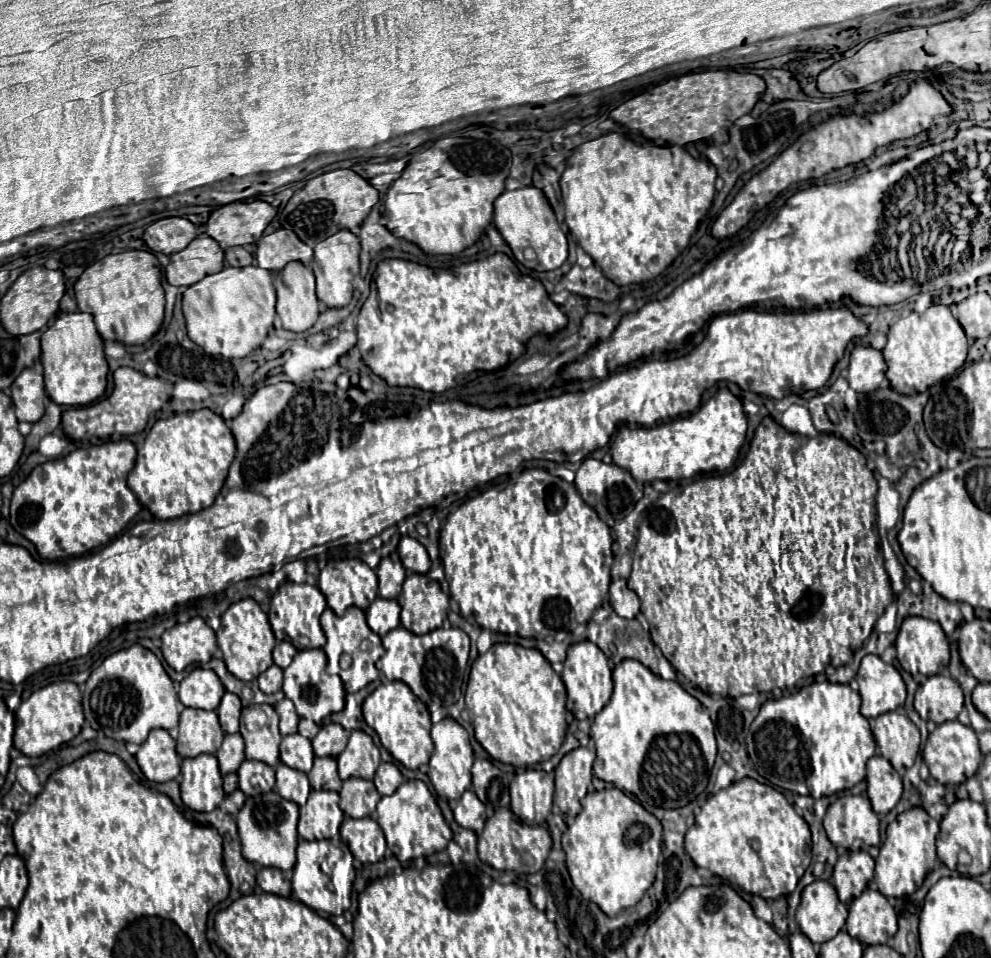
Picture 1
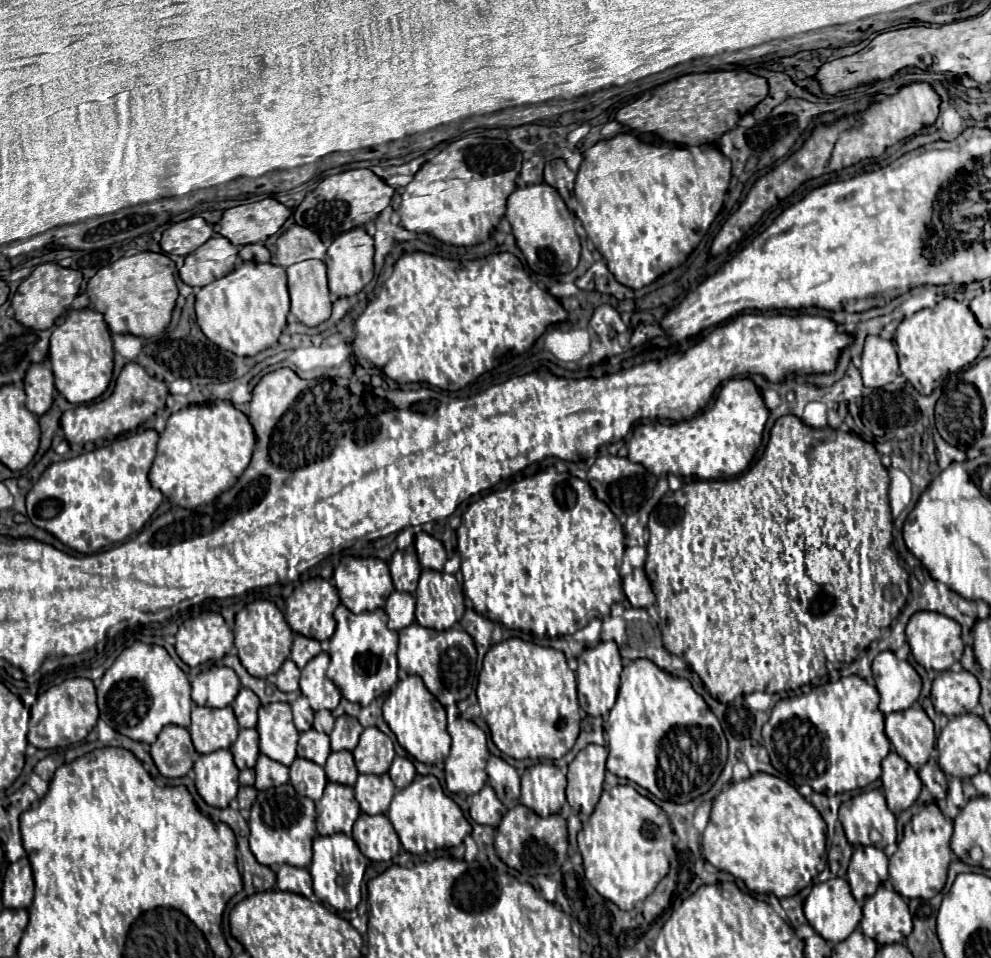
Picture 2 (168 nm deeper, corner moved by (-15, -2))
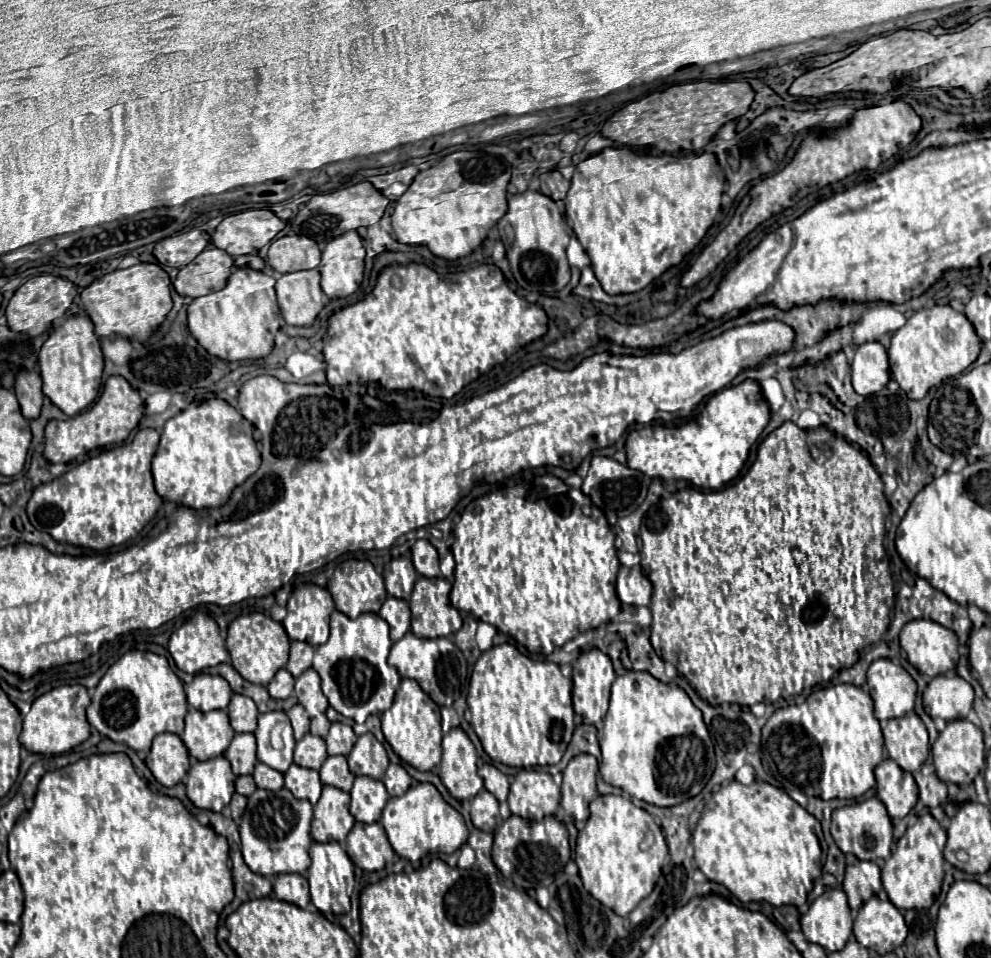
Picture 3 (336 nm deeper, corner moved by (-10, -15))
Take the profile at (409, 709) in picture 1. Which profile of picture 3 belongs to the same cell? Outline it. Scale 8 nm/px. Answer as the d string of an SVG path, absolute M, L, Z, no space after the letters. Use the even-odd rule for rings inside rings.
M403 679L393 705L381 715L381 729L385 735L385 741L393 747L393 751L409 765L413 765L417 771L431 771L441 763L443 749L441 728L441 715L439 709L429 695L421 691L421 687L413 679Z

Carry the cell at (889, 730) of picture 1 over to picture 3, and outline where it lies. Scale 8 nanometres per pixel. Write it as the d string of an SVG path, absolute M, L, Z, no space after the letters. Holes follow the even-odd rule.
M911 711L905 717L883 723L885 749L889 757L909 773L915 773L931 753L923 721Z

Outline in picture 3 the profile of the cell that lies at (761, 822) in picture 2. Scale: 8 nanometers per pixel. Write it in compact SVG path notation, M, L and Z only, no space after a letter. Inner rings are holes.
M733 779L725 783L703 809L703 817L693 833L695 861L707 879L723 883L741 903L767 901L773 907L803 905L813 881L821 873L821 849L819 837L815 833L817 827L819 821L809 815L799 803L795 803L783 789L777 789L763 781L741 785Z

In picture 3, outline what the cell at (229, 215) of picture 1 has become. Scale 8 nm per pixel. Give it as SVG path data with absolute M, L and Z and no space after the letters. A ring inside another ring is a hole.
M249 209L237 215L225 217L211 241L215 247L227 251L231 257L247 255L269 245L273 237L283 231L285 221L281 221L269 209Z

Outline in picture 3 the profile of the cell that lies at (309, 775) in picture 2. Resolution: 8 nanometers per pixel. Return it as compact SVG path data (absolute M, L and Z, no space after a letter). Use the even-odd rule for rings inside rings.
M291 765L285 773L285 787L293 793L297 799L307 799L311 805L319 801L321 795L321 781L319 781L319 771L307 771L305 767Z

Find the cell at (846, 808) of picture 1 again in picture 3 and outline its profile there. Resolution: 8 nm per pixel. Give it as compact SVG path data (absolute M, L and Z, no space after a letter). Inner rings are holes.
M871 797L867 801L855 803L855 805L847 805L841 809L833 811L833 823L831 823L831 835L837 843L837 847L843 853L853 853L859 859L867 859L867 861L875 861L875 859L887 859L891 855L891 843L893 843L893 827L891 827L891 819L883 807L883 803L877 797ZM871 835L875 845L867 847L863 843L863 837Z

